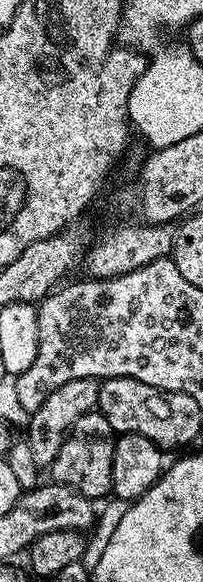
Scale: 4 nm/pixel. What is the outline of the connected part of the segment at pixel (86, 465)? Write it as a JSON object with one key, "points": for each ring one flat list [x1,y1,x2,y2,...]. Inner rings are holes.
{"points":[[99,412,84,413,74,423,71,433,72,435,66,436,55,455,51,466,52,480,90,499,108,498,113,492,111,463,115,455,114,431,111,423,107,423,107,419,103,419,103,415]]}

